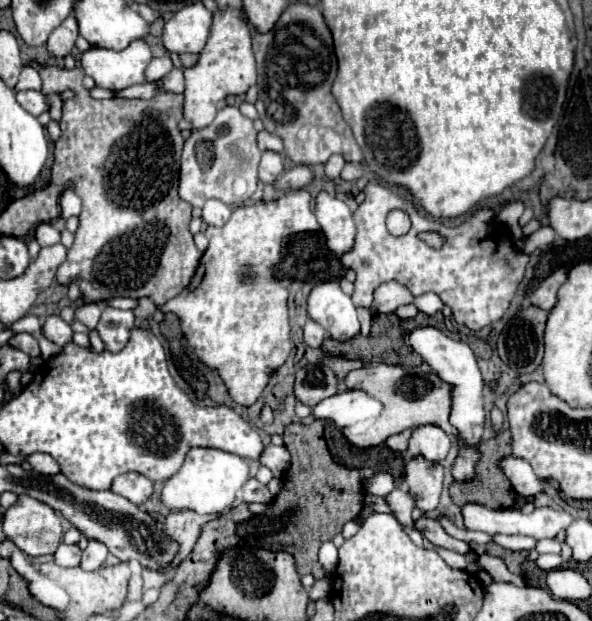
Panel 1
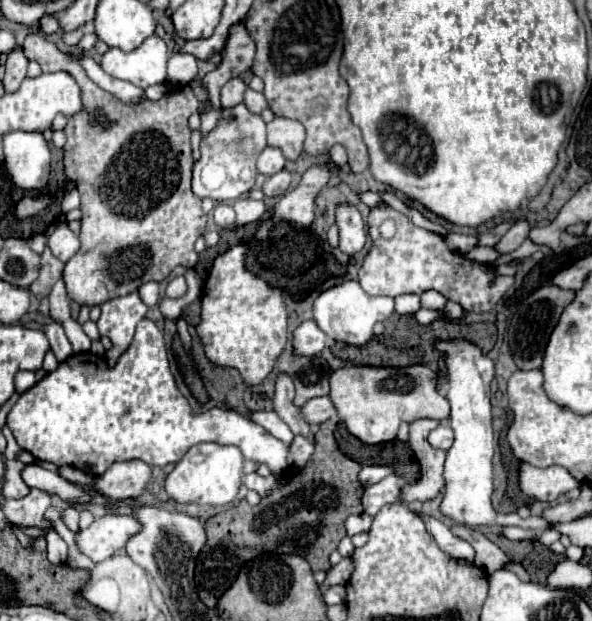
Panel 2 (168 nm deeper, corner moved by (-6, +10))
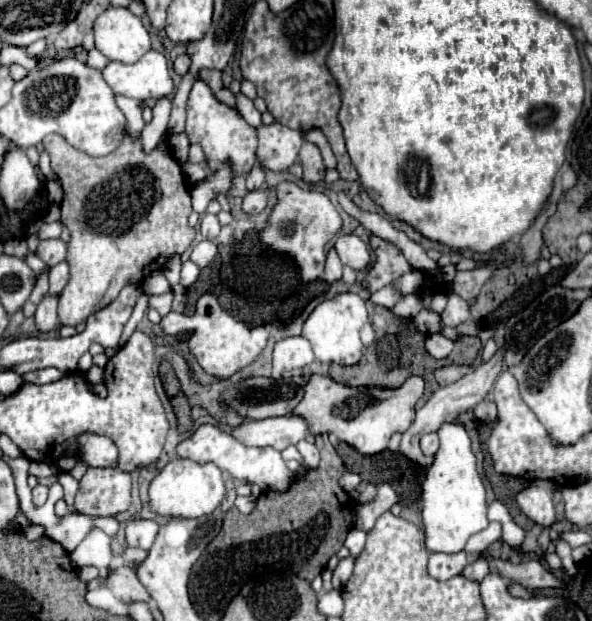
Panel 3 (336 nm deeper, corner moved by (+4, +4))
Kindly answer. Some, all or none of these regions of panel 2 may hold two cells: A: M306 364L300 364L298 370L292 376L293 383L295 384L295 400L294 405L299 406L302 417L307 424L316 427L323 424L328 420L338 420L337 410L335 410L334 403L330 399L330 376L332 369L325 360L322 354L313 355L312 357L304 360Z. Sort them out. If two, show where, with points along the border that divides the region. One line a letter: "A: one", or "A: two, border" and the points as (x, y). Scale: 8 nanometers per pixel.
A: two, border (328, 395), (312, 397), (300, 407)

